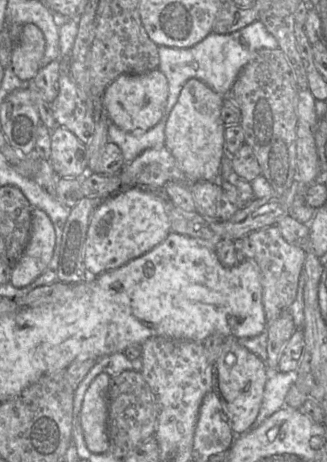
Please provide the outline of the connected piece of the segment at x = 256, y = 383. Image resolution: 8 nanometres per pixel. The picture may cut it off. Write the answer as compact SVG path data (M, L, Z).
M226 337L221 353L213 366L212 391L218 396L235 436L247 432L255 422L262 404L267 380L265 362L242 346L236 337Z

